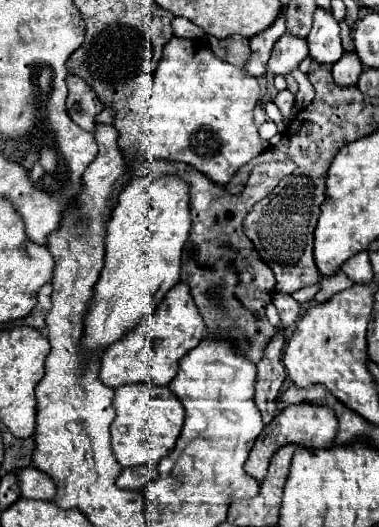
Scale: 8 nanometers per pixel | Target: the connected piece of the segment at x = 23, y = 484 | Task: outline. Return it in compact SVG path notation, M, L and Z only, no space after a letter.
M24 468L18 476L22 498L32 500L54 500L54 494L58 492L56 482L42 470L36 468Z

